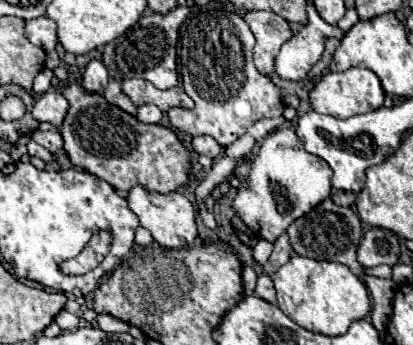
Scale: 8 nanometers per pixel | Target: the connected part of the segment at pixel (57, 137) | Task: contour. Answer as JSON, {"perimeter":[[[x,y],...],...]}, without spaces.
{"perimeter":[[[36,131],[32,133],[32,141],[40,143],[42,147],[50,149],[52,153],[62,149],[62,135],[58,131]]]}

